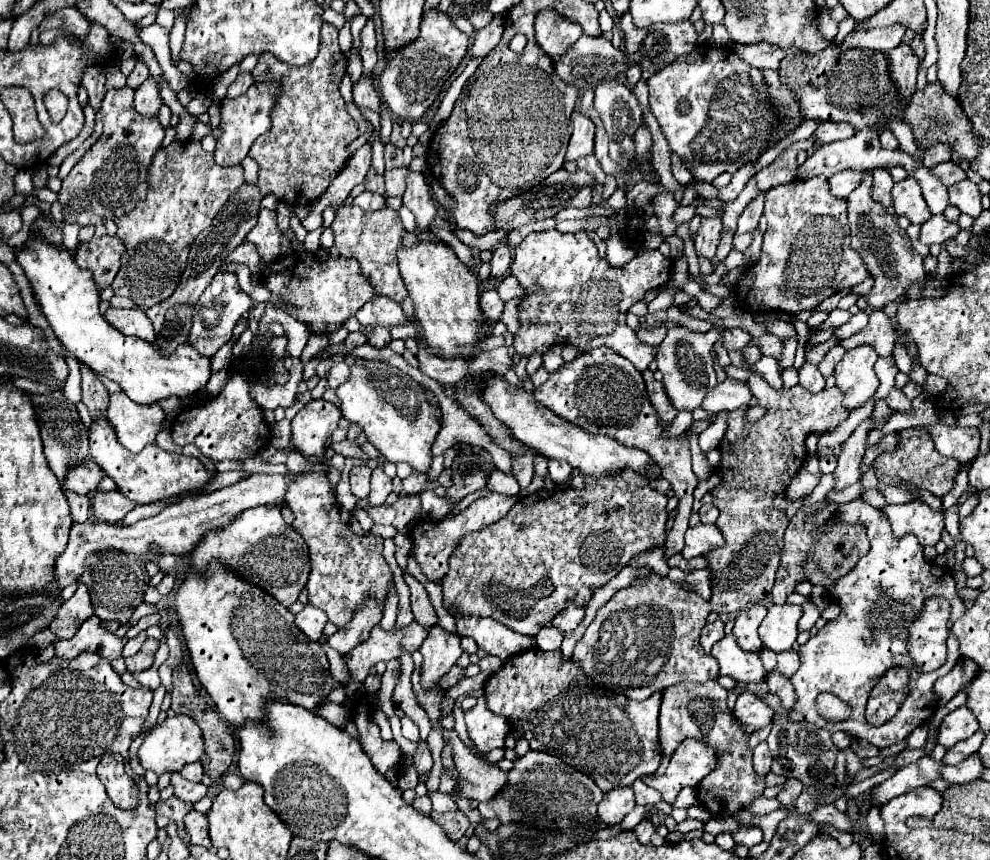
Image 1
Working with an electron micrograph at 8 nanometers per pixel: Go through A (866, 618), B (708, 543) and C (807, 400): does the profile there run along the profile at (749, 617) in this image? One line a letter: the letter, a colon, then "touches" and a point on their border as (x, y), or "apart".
A: apart
B: apart
C: touches (750, 605)

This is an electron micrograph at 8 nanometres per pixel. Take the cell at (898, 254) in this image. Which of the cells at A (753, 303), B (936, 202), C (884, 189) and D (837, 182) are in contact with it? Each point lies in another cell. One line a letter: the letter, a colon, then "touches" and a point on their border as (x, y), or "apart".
A: touches (851, 240)
B: apart
C: touches (871, 193)
D: touches (857, 186)

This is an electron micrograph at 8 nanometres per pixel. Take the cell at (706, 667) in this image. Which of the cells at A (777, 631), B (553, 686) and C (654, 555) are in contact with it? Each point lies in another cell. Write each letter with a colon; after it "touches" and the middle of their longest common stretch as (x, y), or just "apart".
A: apart
B: touches (609, 688)
C: touches (658, 574)

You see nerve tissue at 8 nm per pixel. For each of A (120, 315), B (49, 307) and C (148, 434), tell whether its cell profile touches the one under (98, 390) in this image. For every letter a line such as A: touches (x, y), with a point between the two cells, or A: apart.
A: apart
B: touches (88, 367)
C: touches (107, 406)

